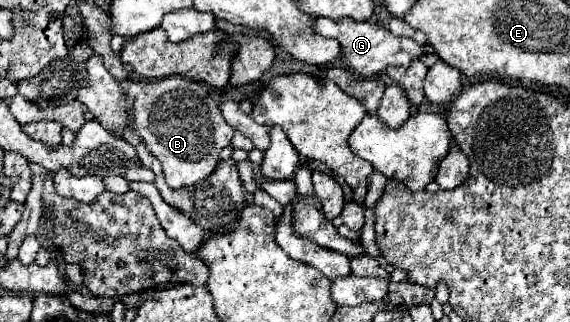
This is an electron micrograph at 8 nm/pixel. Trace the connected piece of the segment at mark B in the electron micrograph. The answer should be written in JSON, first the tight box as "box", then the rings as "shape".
{"box":[77,54,235,188],"shape":[[[97,54],[87,60],[87,78],[89,82],[79,88],[77,100],[117,136],[123,134],[125,122],[133,116],[133,128],[141,134],[147,150],[161,160],[163,174],[171,188],[207,180],[219,162],[219,152],[231,144],[235,130],[225,122],[219,104],[209,96],[207,86],[201,82],[183,76],[171,76],[157,82],[117,82]]]}

